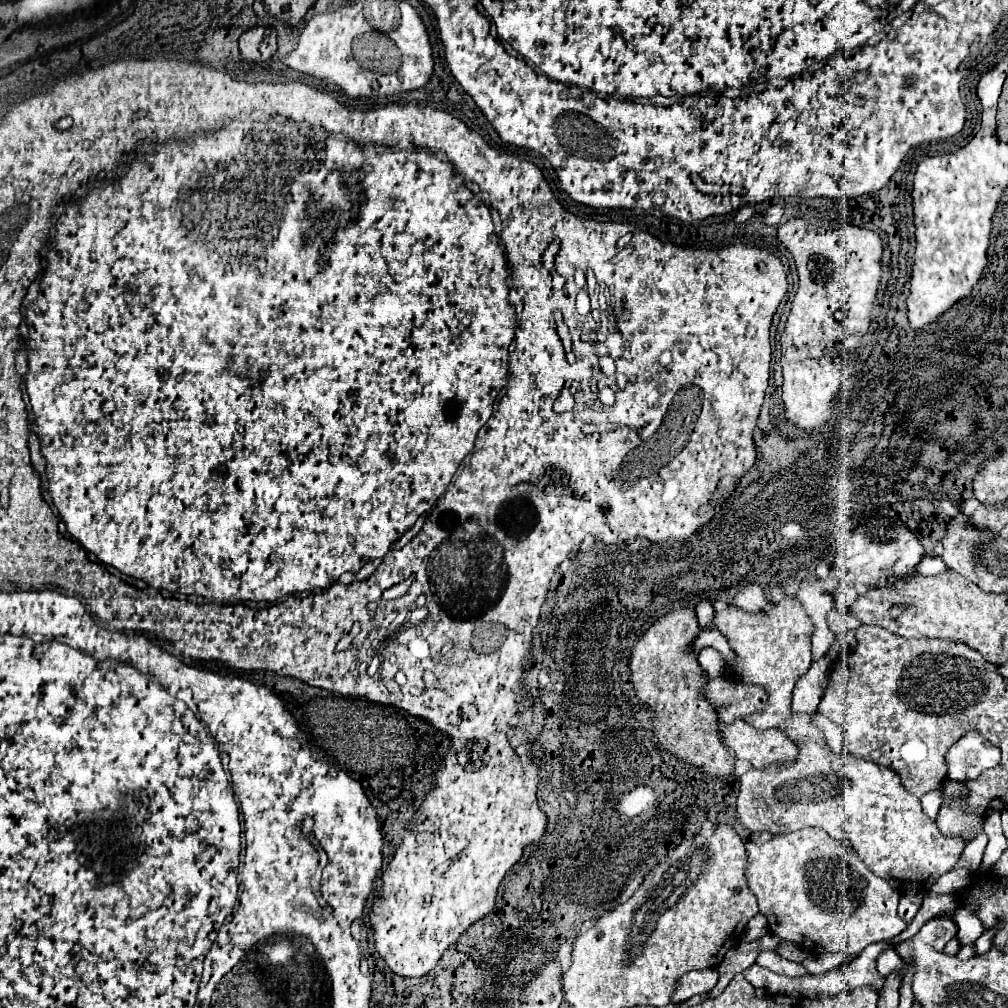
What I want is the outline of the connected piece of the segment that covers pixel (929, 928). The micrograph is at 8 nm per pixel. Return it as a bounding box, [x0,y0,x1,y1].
[920,916,958,950]

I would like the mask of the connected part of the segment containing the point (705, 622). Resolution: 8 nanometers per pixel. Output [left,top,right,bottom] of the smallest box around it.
[696,600,714,630]

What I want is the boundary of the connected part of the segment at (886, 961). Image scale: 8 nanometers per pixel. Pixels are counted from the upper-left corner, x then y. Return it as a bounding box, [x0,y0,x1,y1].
[876,948,902,976]

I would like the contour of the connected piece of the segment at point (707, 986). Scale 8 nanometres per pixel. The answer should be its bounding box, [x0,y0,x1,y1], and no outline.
[672,968,718,1002]

